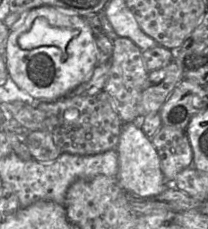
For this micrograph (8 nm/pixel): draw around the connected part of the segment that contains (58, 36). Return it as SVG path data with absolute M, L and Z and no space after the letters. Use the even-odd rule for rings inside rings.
M38 17L31 28L19 37L18 43L25 50L46 45L58 46L62 50L65 60L67 45L78 33L77 30L55 27L46 18Z

